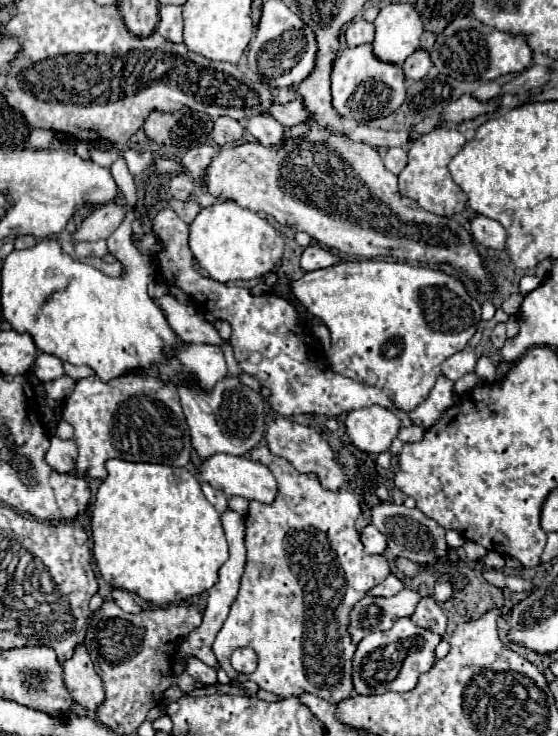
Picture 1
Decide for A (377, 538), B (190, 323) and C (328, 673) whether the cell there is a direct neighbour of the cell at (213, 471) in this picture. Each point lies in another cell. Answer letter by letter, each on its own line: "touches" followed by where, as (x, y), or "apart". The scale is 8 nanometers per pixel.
A: apart
B: apart
C: touches (271, 474)

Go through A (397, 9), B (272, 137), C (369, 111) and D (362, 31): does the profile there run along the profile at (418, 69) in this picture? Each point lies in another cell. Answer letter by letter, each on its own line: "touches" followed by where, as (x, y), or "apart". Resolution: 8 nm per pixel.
A: touches (409, 55)
B: apart
C: touches (405, 74)
D: apart

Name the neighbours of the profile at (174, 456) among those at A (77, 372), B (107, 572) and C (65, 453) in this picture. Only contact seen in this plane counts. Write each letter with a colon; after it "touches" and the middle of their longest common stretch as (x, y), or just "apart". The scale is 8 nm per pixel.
A: touches (85, 377)
B: touches (138, 461)
C: touches (77, 453)

